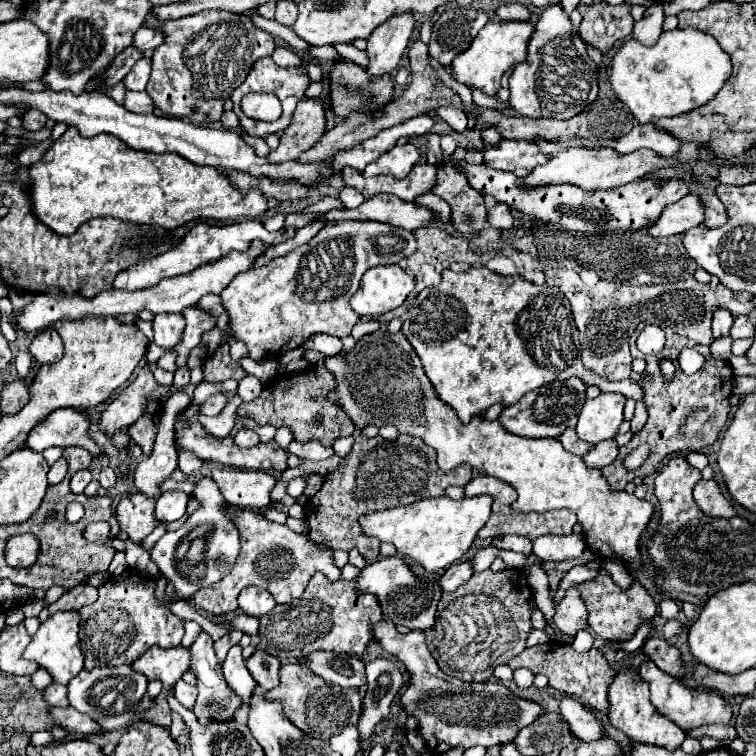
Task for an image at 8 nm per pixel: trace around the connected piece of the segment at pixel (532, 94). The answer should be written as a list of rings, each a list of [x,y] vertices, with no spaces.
[[[560,4],[548,6],[535,25],[535,30],[528,44],[528,54],[522,64],[518,64],[510,76],[510,106],[528,118],[556,118],[568,120],[582,112],[588,104],[596,100],[598,82],[596,82],[596,64],[588,58],[586,46],[580,36],[574,32],[568,14],[560,8]]]

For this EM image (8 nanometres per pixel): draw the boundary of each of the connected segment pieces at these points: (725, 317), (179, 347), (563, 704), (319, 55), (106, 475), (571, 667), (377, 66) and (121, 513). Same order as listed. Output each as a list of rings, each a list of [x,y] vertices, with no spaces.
[[[718,308],[714,312],[714,320],[712,320],[712,334],[714,338],[722,338],[722,336],[728,336],[730,334],[730,328],[732,328],[732,314],[724,308]]]
[[[186,308],[182,314],[186,318],[186,328],[184,328],[182,340],[172,348],[176,352],[176,364],[178,366],[186,364],[186,360],[190,356],[190,350],[200,344],[202,332],[214,328],[214,318],[208,316],[206,312],[198,310],[198,308]]]
[[[562,696],[560,704],[558,704],[558,712],[568,722],[572,734],[586,740],[586,742],[588,740],[598,740],[604,734],[596,714],[590,712],[588,708],[584,708],[578,700],[574,700],[570,696]]]
[[[310,46],[310,48],[308,48],[308,54],[310,54],[312,58],[316,58],[316,60],[330,60],[330,62],[334,62],[334,60],[340,58],[338,52],[334,50],[334,46],[322,46],[320,50],[314,48],[314,46]]]
[[[104,468],[102,472],[100,472],[100,478],[98,478],[98,482],[100,482],[100,486],[104,488],[104,490],[110,490],[110,488],[114,488],[116,484],[118,484],[118,474],[112,470],[112,468]]]
[[[548,642],[542,646],[532,646],[526,648],[524,652],[520,652],[518,656],[514,656],[508,666],[512,670],[516,668],[530,668],[534,674],[544,674],[550,682],[550,686],[554,686],[556,690],[564,690],[566,694],[576,696],[578,700],[582,700],[584,704],[588,704],[592,710],[596,710],[600,716],[608,714],[608,686],[612,684],[612,680],[616,678],[614,668],[608,664],[608,660],[604,658],[604,654],[598,650],[598,646],[592,646],[588,652],[578,654],[572,650],[570,644],[558,644],[558,642]]]
[[[406,12],[406,16],[390,16],[384,20],[374,32],[368,36],[368,72],[370,74],[386,74],[398,68],[400,56],[406,50],[414,32],[414,14]]]
[[[144,494],[122,498],[116,506],[116,520],[120,524],[120,530],[124,530],[132,542],[140,544],[158,526],[154,508],[156,500],[146,498]]]

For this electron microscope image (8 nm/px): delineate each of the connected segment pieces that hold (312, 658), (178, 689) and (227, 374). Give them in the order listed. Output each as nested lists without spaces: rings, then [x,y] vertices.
[[[310,652],[310,656],[304,656],[300,662],[330,684],[346,688],[360,688],[362,684],[366,684],[362,660],[344,652]]]
[[[178,680],[178,684],[174,684],[174,698],[184,706],[184,708],[194,708],[194,700],[198,696],[198,688],[192,684],[186,684],[182,680]]]
[[[222,344],[220,350],[212,356],[208,356],[204,360],[204,382],[226,382],[230,378],[234,380],[242,380],[246,376],[246,372],[240,368],[240,364],[236,360],[232,360],[230,352],[228,352],[228,344]]]

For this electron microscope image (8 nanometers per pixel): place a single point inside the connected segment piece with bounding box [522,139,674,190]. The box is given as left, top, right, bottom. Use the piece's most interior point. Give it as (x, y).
(592, 168)

